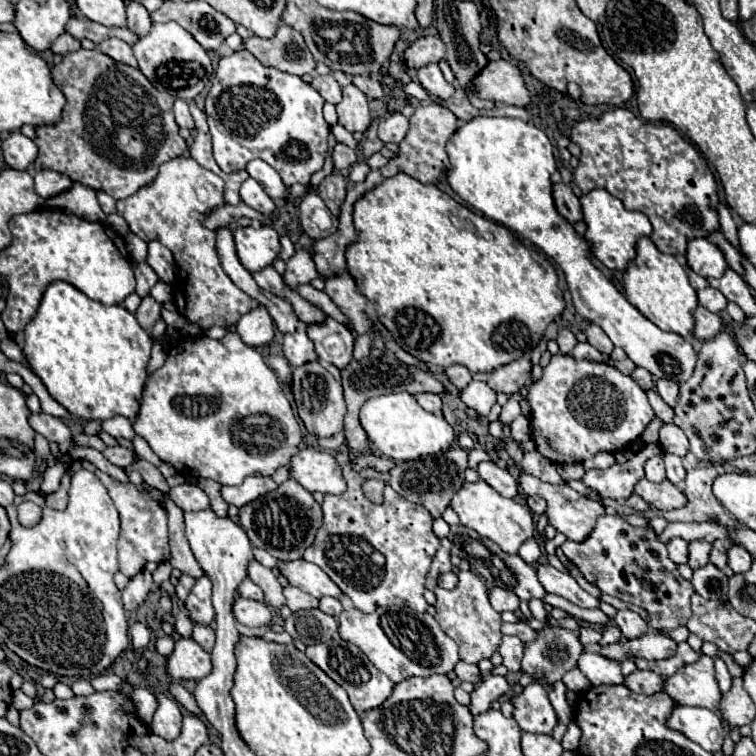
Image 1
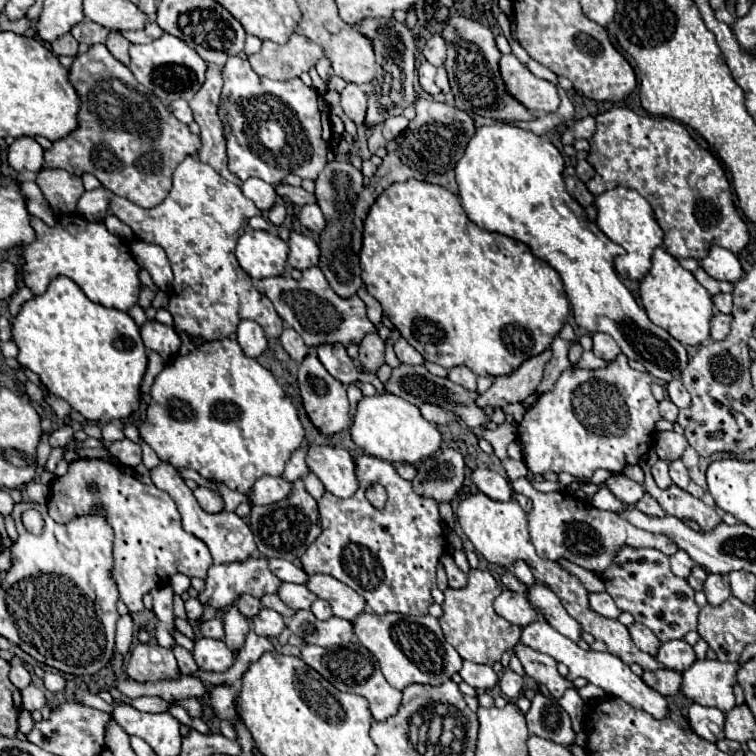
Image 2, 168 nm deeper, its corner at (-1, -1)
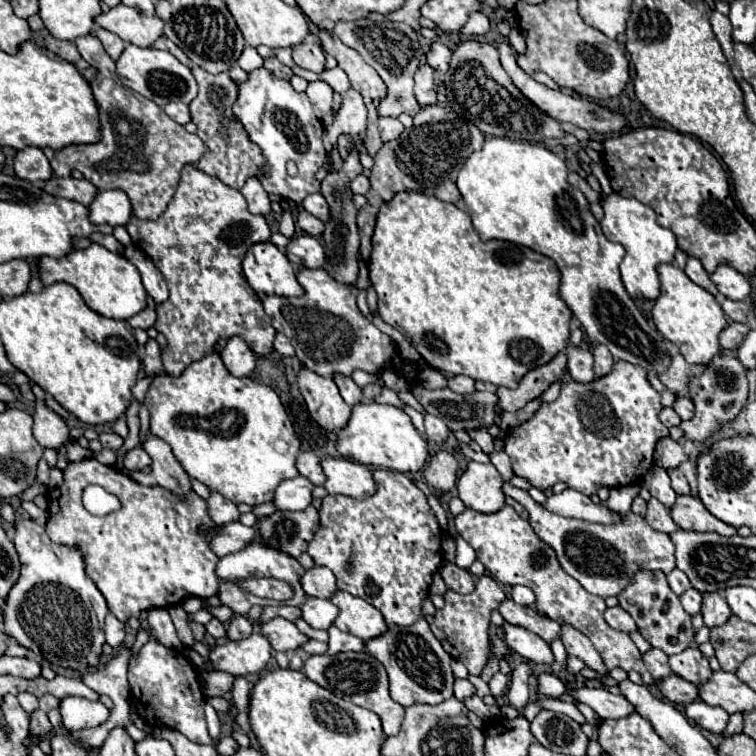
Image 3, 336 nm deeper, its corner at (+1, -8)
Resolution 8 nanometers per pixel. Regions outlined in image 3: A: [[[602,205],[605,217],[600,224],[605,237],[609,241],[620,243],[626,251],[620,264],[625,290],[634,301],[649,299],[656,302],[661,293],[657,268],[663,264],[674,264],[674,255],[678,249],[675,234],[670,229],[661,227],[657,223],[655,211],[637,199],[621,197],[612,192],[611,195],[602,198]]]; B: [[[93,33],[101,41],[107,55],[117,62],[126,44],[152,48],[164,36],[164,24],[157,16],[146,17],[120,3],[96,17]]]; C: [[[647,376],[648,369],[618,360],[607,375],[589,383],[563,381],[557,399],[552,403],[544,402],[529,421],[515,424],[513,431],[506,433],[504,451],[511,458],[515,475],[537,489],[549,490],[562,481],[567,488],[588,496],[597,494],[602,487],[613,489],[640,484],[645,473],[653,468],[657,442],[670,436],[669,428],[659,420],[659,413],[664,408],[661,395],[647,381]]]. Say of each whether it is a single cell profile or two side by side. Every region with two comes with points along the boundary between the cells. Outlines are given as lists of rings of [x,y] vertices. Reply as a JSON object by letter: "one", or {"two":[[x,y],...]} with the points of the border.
{"A":"one","B":{"two":[[95,27],[106,28],[114,32],[125,44]]},"C":"one"}

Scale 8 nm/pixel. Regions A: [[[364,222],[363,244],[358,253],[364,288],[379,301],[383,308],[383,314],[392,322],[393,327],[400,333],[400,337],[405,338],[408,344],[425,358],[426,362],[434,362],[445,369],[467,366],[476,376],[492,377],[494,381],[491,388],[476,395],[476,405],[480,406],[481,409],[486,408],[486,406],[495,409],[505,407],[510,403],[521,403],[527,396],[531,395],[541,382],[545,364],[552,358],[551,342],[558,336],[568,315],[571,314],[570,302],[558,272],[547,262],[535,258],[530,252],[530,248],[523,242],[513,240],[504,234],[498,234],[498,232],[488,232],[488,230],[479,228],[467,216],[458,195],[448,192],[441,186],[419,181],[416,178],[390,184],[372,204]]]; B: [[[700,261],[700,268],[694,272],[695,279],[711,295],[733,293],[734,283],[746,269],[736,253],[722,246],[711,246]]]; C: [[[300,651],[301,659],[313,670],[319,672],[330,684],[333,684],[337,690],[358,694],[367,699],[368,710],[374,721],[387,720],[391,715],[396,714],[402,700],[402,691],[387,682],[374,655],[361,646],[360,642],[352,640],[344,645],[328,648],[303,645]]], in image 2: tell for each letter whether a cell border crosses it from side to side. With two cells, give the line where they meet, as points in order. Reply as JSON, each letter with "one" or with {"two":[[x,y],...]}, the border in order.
{"A":{"two":[[549,349],[546,348],[532,355],[509,373],[496,375],[493,378]]},"B":{"two":[[700,267],[716,279],[733,283]]},"C":"one"}

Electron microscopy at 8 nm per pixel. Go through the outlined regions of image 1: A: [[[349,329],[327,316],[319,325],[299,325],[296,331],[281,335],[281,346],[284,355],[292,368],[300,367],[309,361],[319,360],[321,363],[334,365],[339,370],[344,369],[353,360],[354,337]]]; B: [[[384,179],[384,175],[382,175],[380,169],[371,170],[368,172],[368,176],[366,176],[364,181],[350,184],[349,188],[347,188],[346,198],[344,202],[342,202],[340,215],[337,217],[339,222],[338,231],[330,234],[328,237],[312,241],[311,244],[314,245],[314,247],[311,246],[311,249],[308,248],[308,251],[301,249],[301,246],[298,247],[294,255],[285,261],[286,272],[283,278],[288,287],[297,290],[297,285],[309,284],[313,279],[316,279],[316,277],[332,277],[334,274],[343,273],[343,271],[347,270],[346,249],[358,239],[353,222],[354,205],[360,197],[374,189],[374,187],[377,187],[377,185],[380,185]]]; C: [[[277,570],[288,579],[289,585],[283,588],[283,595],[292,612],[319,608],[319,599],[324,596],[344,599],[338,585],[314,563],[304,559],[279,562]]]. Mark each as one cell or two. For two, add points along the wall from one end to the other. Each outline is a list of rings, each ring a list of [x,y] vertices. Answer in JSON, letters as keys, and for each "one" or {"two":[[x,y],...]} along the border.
{"A":{"two":[[306,327],[306,335],[313,344],[314,352],[318,359]]},"B":{"two":[[311,248],[312,258],[319,276]]},"C":{"two":[[289,585],[291,584],[315,596],[318,600]]}}

